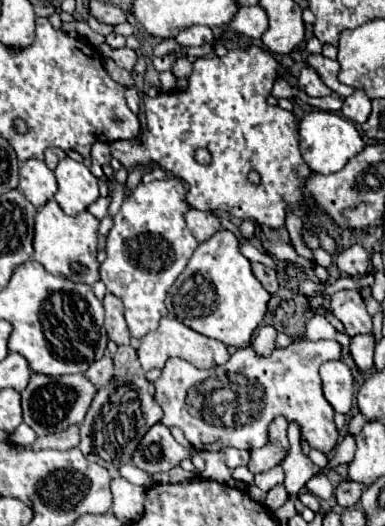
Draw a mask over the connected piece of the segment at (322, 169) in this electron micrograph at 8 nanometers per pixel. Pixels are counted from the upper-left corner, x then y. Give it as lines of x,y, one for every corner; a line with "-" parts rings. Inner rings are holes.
313,110
313,112
305,114
299,120
297,132
299,132
301,156
303,156
305,164
311,168
311,172
315,172
315,174
339,172
347,164
347,160
351,160
357,152
361,152
365,148
365,142
361,138
361,134
357,132
355,124
351,124
349,120
341,118
335,112

